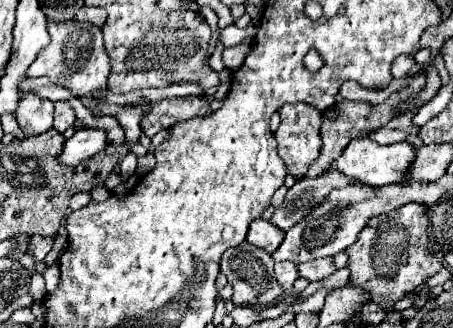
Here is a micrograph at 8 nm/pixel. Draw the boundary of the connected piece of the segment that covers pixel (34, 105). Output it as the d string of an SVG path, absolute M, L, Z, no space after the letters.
M26 93L20 97L20 109L16 109L16 121L26 137L40 135L52 129L52 113L54 103L36 97L34 93Z

